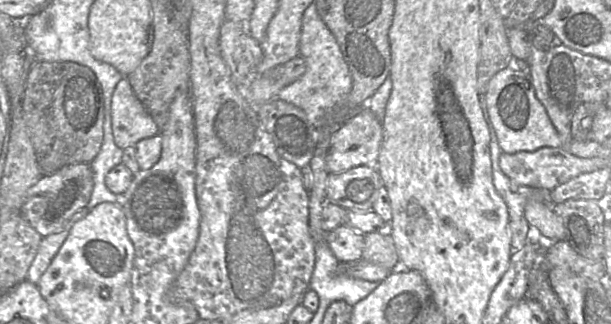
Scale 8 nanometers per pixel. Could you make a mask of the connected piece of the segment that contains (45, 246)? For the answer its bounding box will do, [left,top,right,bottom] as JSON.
[27,207,90,284]

